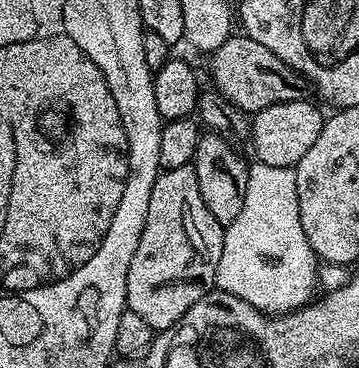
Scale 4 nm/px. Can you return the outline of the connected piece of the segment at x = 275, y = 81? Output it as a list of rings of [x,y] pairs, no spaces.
[[[234,34],[223,46],[211,53],[213,60],[212,87],[220,92],[235,108],[246,114],[263,110],[279,102],[303,100],[310,95],[311,85],[305,77],[299,75],[283,58],[275,58],[267,46],[255,42],[244,34]]]

